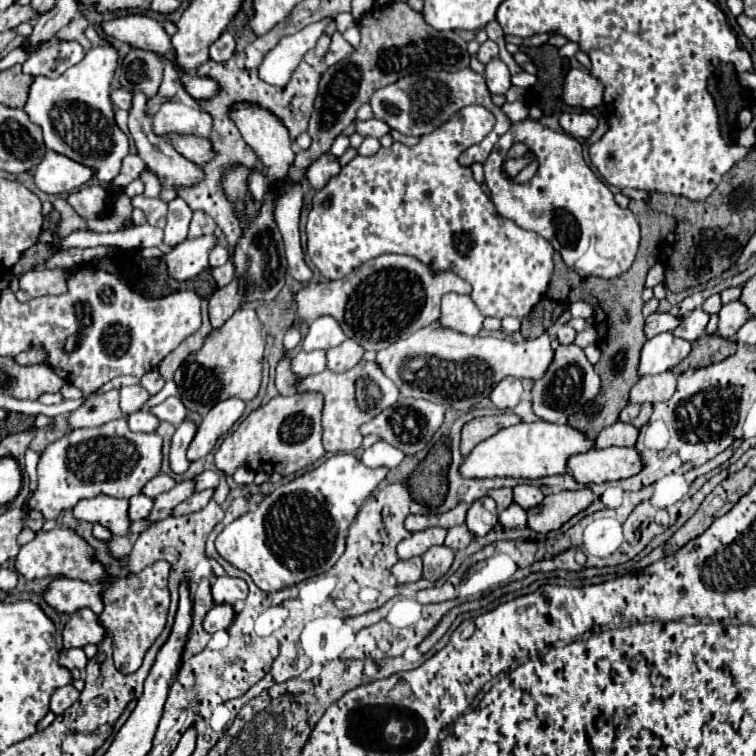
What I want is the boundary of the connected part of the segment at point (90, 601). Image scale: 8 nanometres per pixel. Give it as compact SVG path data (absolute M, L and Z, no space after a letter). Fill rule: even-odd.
M56 578L44 590L44 602L62 614L74 614L80 608L90 608L94 614L102 612L100 594L106 584L88 584L82 580Z

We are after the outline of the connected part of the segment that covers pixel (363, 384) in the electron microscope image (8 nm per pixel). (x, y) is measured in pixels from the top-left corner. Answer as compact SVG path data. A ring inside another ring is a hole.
M358 362L352 370L336 374L324 370L314 376L306 376L298 386L300 392L316 390L324 394L324 414L322 414L322 428L324 428L324 448L326 452L352 452L362 444L362 436L358 428L372 420L376 414L386 410L398 400L398 386L384 376L384 372L376 366L376 362Z

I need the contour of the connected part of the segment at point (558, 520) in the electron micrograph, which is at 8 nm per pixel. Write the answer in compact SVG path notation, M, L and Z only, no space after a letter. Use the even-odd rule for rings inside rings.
M590 488L582 490L562 490L558 494L550 494L542 500L540 506L528 510L528 526L536 532L552 532L558 530L564 522L568 522L578 512L586 510L594 502L594 494Z

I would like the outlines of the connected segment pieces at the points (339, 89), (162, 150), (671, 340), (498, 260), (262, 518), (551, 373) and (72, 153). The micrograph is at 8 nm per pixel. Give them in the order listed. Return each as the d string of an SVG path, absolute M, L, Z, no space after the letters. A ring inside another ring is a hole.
M392 2L384 10L372 10L368 16L364 16L360 22L360 46L356 52L346 58L344 62L338 62L336 66L330 66L320 80L318 96L314 102L314 112L310 116L308 134L312 138L312 146L308 150L302 150L296 154L292 166L288 168L288 178L292 182L302 184L306 180L308 166L326 154L342 130L356 120L356 112L362 104L370 102L370 96L392 82L396 82L402 76L416 74L422 70L448 70L456 72L468 66L470 54L466 50L466 40L460 38L456 32L440 32L434 30L424 22L422 12L412 10L406 2Z
M136 92L134 100L132 100L132 110L130 110L130 118L128 118L128 128L130 128L130 136L136 144L138 156L144 160L144 164L158 176L158 180L164 186L170 188L188 188L188 186L196 186L196 182L200 182L204 178L204 170L200 166L196 166L194 162L188 162L182 154L178 154L172 144L164 142L162 138L158 138L152 132L152 120L146 116L146 96Z
M672 332L658 334L650 338L640 356L640 374L660 374L678 366L692 350L692 342L684 338L676 338Z
M466 106L452 120L442 124L438 130L422 136L420 144L416 144L414 148L408 148L408 146L404 146L400 142L394 142L390 148L380 148L374 156L368 156L368 158L356 156L354 160L350 160L342 168L342 172L338 176L334 176L322 190L316 192L314 204L312 204L312 210L310 210L310 216L308 216L308 224L306 224L306 234L308 234L308 250L306 252L308 252L310 260L314 262L314 266L322 272L322 276L326 276L328 280L338 280L338 278L344 278L346 274L350 274L352 268L356 268L362 262L366 262L370 258L376 258L380 254L390 254L390 252L394 252L394 254L410 254L410 256L416 256L418 260L422 260L424 264L430 264L436 270L452 270L454 274L458 274L460 278L470 282L470 286L472 286L470 296L472 296L474 304L478 306L478 310L484 316L494 316L494 318L516 316L516 318L524 318L532 310L532 306L544 296L544 292L548 288L548 282L550 282L550 276L552 276L552 270L554 270L554 264L552 264L554 248L542 236L538 236L536 232L524 230L524 228L520 228L518 224L514 224L508 218L500 218L500 214L494 210L494 204L490 204L490 200L486 200L486 192L482 190L482 186L472 178L472 170L458 164L460 152L466 150L472 144L478 144L492 130L492 126L494 126L494 116L486 108L482 108L482 106ZM326 198L330 198L330 206L322 208L322 200L326 200Z
M334 454L318 468L278 486L254 512L226 526L216 538L216 550L266 592L290 588L306 578L324 574L344 554L348 526L386 474L386 466L368 468L352 454Z
M560 344L554 352L554 360L544 378L534 382L532 388L532 404L534 414L546 422L564 424L570 414L576 414L588 400L592 400L600 390L600 378L594 372L594 366L586 360L584 352L576 344Z
M114 46L92 48L82 62L68 68L60 78L34 78L24 106L30 120L42 128L46 148L94 168L102 182L112 182L120 174L122 158L130 152L128 136L114 122L108 90L116 66L118 50Z

